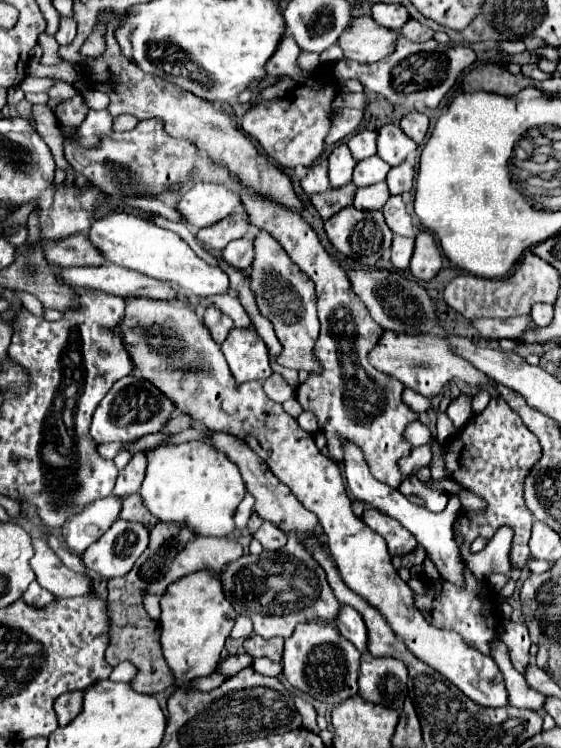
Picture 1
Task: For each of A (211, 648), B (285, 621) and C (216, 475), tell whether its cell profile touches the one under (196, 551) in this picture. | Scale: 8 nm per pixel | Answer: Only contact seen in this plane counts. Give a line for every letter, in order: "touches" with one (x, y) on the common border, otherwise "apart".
A: touches (191, 573)
B: touches (231, 561)
C: touches (212, 536)

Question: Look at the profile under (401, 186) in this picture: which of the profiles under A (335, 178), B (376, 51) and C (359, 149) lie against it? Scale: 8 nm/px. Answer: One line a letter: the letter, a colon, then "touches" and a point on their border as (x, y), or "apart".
A: apart
B: apart
C: apart

